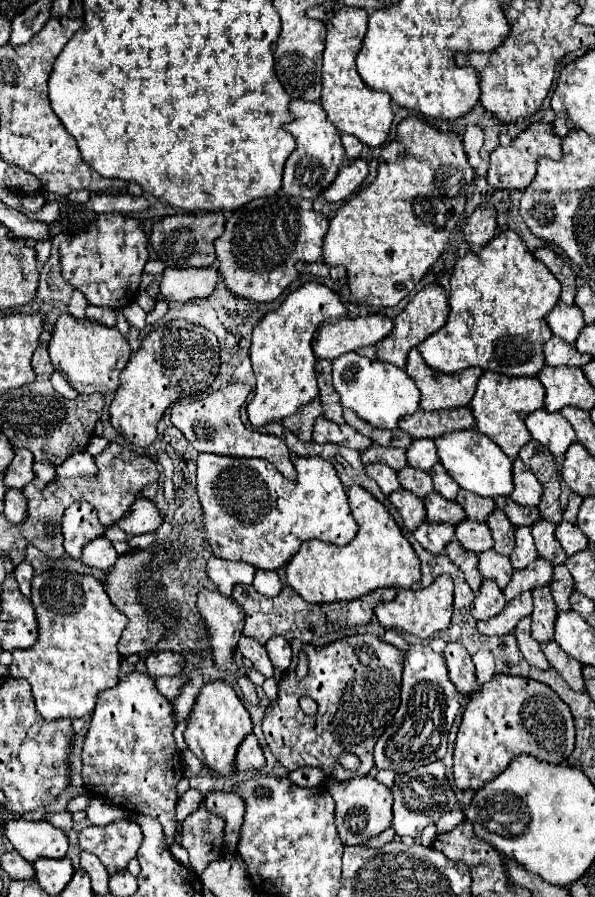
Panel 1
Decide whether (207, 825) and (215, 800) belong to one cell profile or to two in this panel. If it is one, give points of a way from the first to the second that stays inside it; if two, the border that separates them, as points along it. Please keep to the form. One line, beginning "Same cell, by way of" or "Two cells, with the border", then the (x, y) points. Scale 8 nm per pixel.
Two cells, with the border (203, 805), (205, 805), (208, 812), (211, 812), (211, 815), (219, 816), (223, 820), (223, 845), (225, 845), (226, 854)

